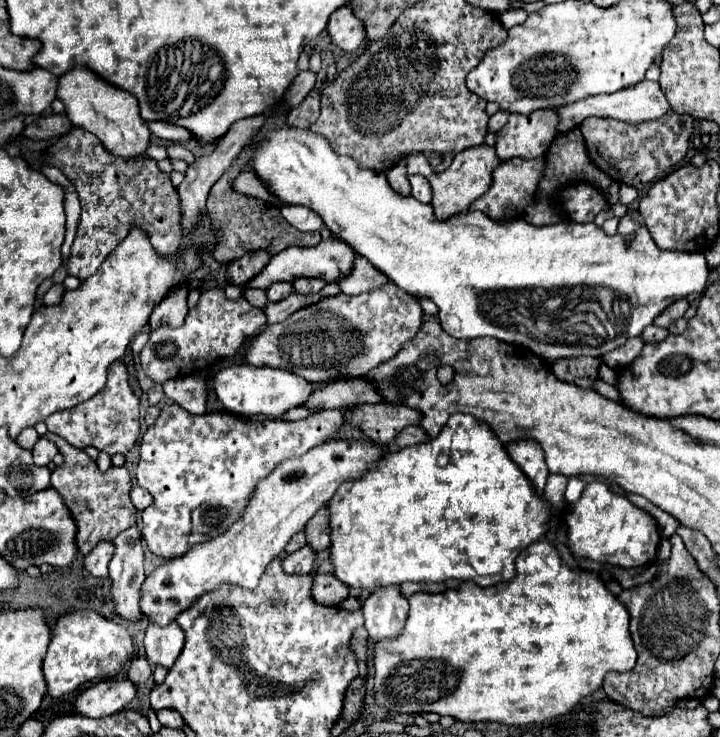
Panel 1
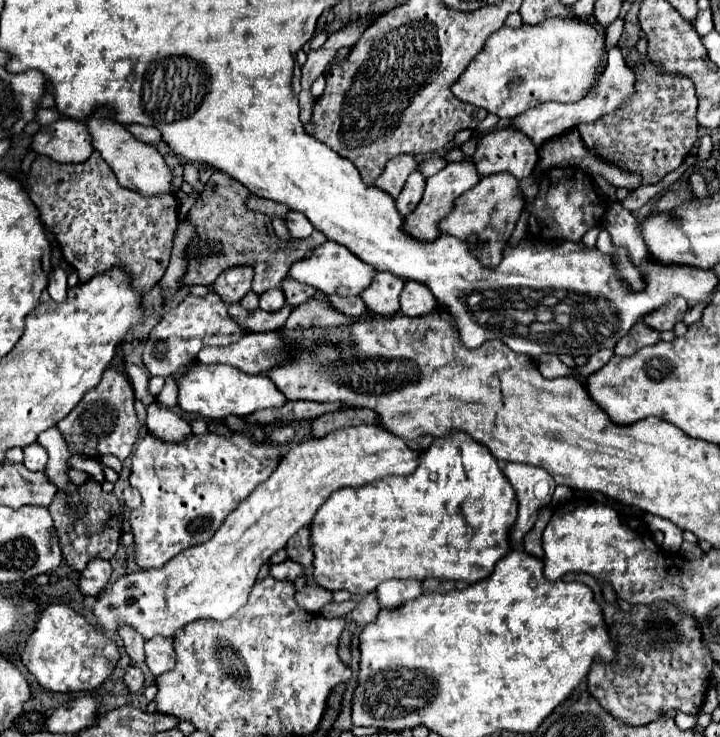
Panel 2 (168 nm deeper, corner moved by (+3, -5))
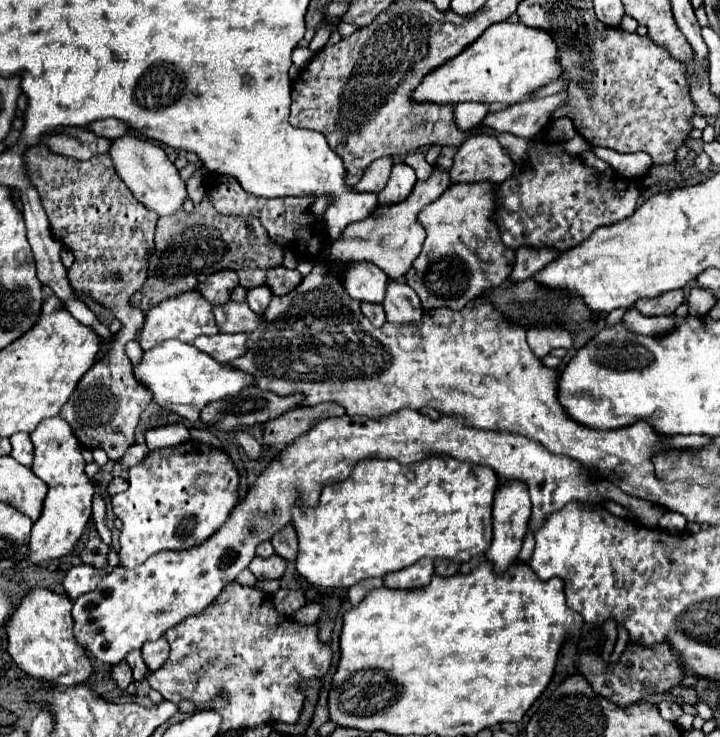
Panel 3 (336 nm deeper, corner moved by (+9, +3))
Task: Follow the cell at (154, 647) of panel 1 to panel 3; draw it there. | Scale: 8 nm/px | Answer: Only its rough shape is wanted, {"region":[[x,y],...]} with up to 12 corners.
{"region":[[166,637],[146,641],[142,657],[150,671],[160,669],[170,655]]}

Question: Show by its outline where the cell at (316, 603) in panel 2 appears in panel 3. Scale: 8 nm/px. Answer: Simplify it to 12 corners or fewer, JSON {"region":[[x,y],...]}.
{"region":[[302,589],[272,595],[276,611],[286,617],[306,605]]}

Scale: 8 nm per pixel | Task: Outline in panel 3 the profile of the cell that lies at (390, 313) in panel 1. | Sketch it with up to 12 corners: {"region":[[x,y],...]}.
{"region":[[246,333],[200,335],[194,347],[228,363],[246,353]]}

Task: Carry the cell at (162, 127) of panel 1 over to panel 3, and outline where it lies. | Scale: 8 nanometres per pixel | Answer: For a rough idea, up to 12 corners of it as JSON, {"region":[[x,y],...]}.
{"region":[[118,119],[94,121],[88,129],[100,137],[116,139],[130,131]]}

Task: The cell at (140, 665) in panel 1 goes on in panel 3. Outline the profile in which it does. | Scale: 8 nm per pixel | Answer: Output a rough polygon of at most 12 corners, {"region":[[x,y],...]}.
{"region":[[122,661],[112,667],[120,689],[132,683],[132,669]]}

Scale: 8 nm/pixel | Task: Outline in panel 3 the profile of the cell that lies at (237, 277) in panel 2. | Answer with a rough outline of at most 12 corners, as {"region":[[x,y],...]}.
{"region":[[212,273],[196,289],[212,305],[230,301],[238,275]]}

